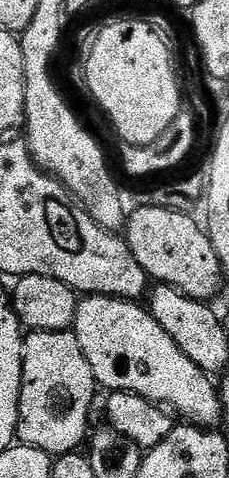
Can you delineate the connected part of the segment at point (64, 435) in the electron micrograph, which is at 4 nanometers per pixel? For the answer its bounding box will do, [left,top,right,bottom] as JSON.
[16,331,98,457]

